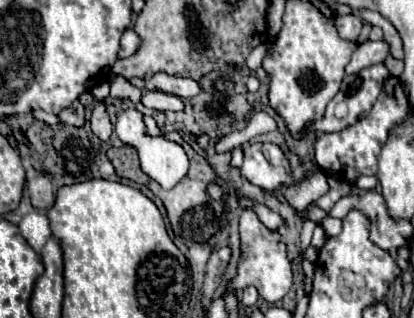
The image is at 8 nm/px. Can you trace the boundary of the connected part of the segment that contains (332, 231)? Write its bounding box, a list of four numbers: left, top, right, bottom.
[320,216,342,238]

